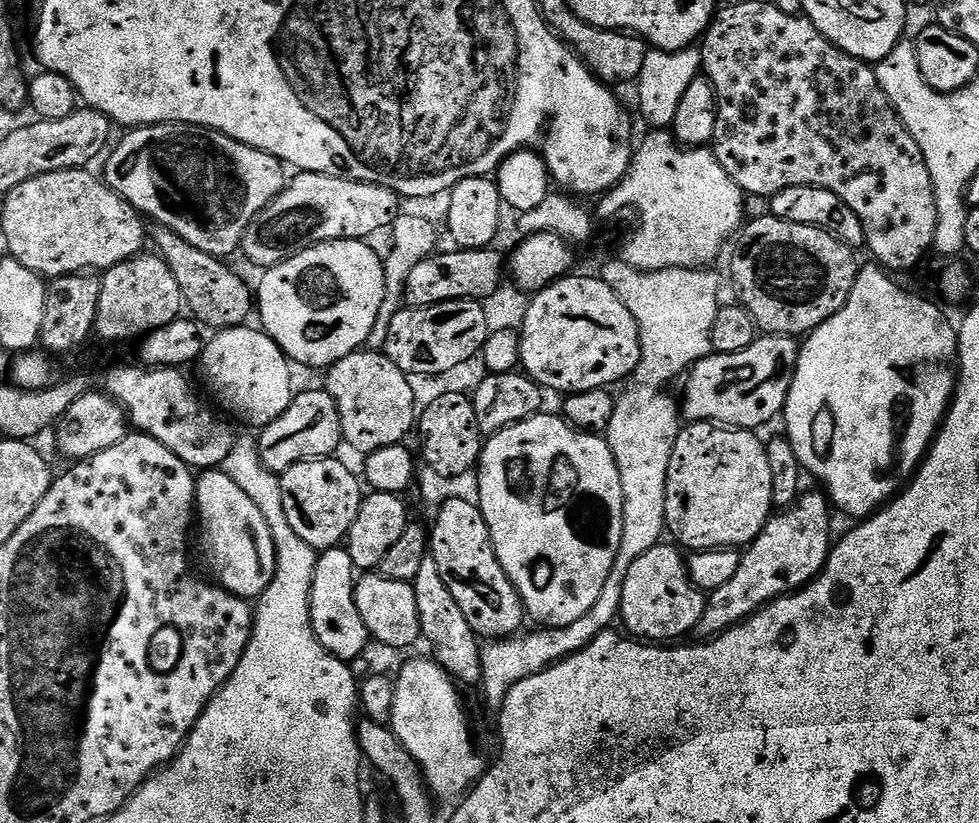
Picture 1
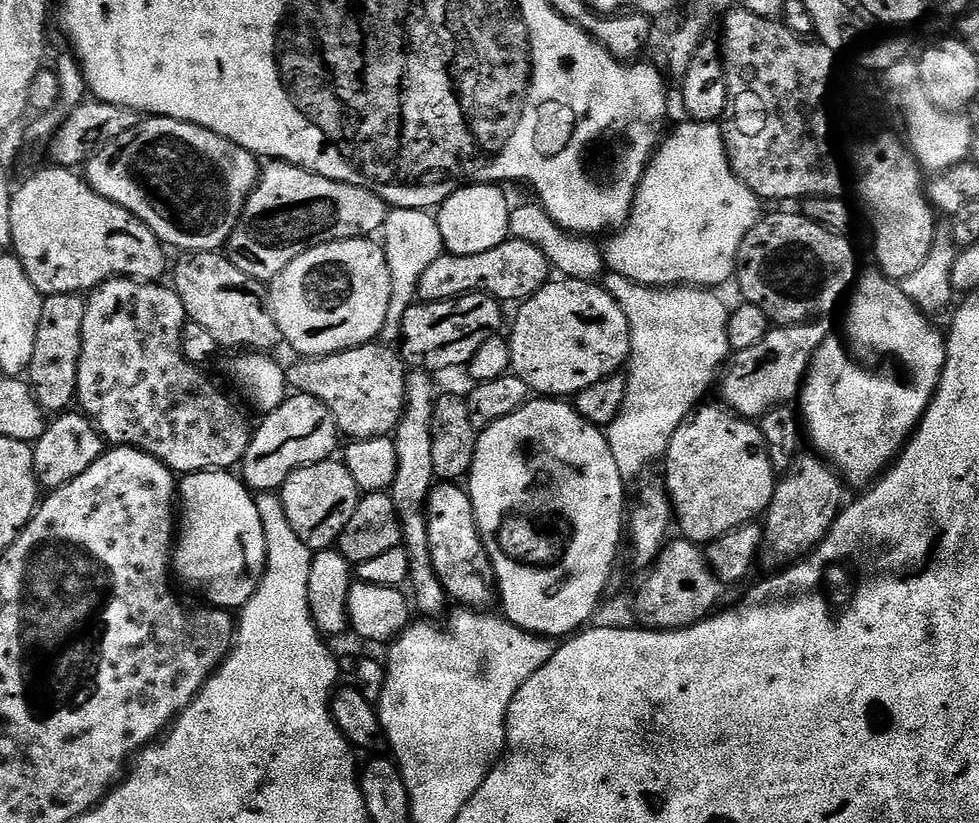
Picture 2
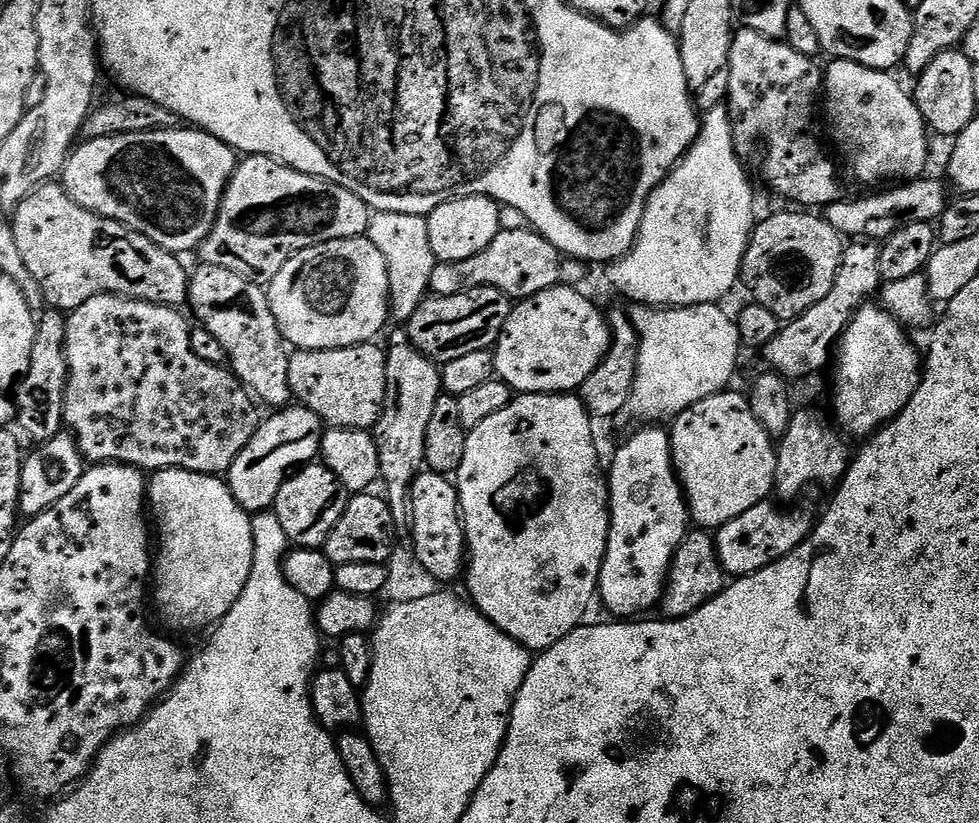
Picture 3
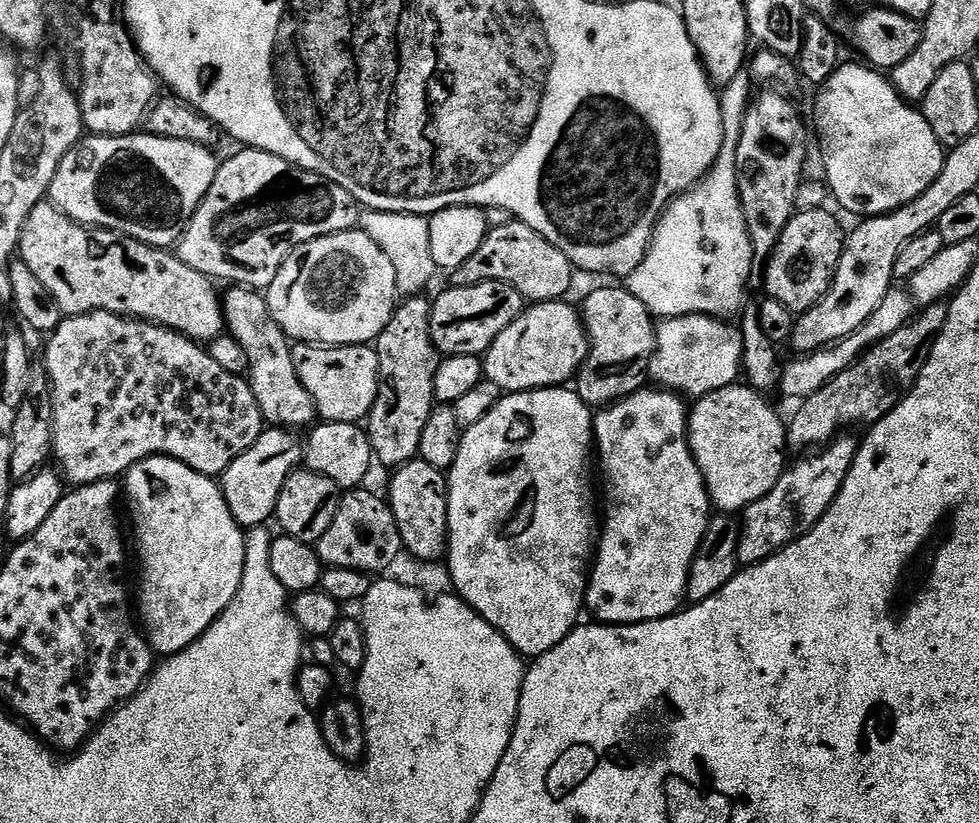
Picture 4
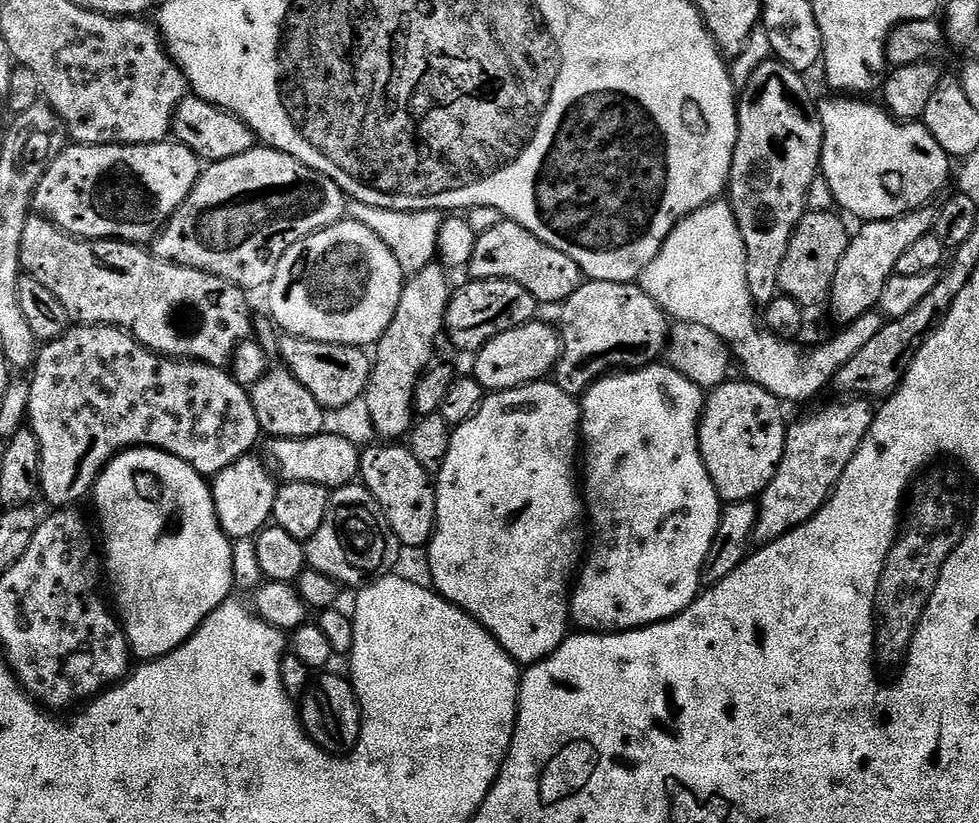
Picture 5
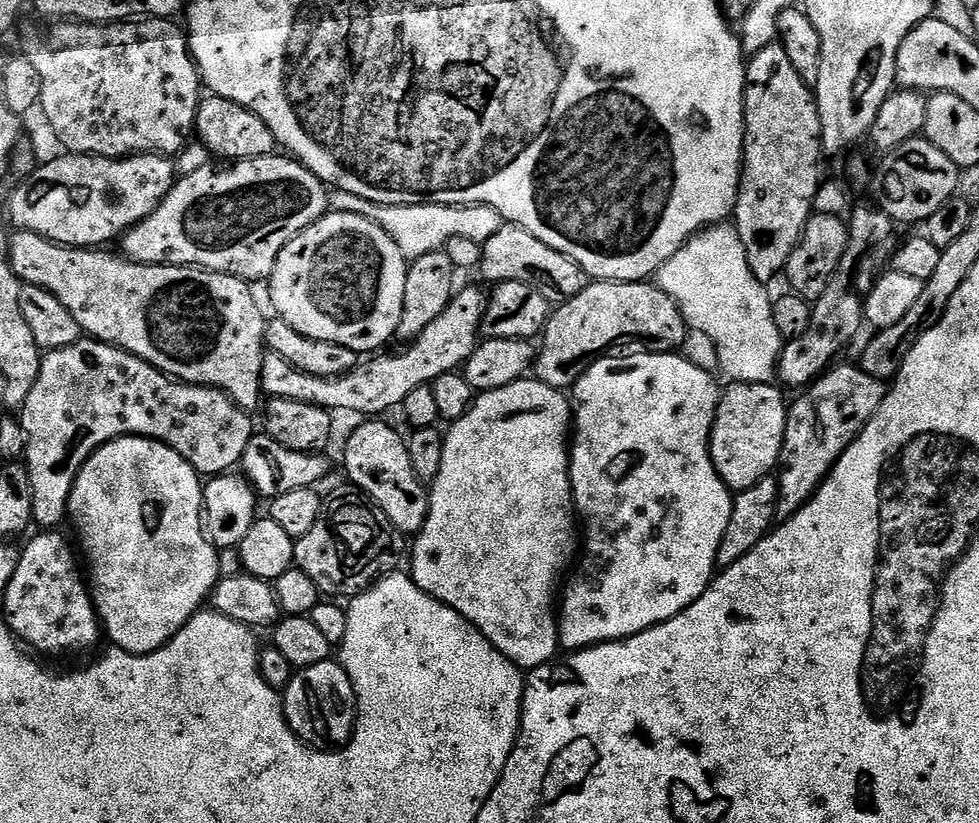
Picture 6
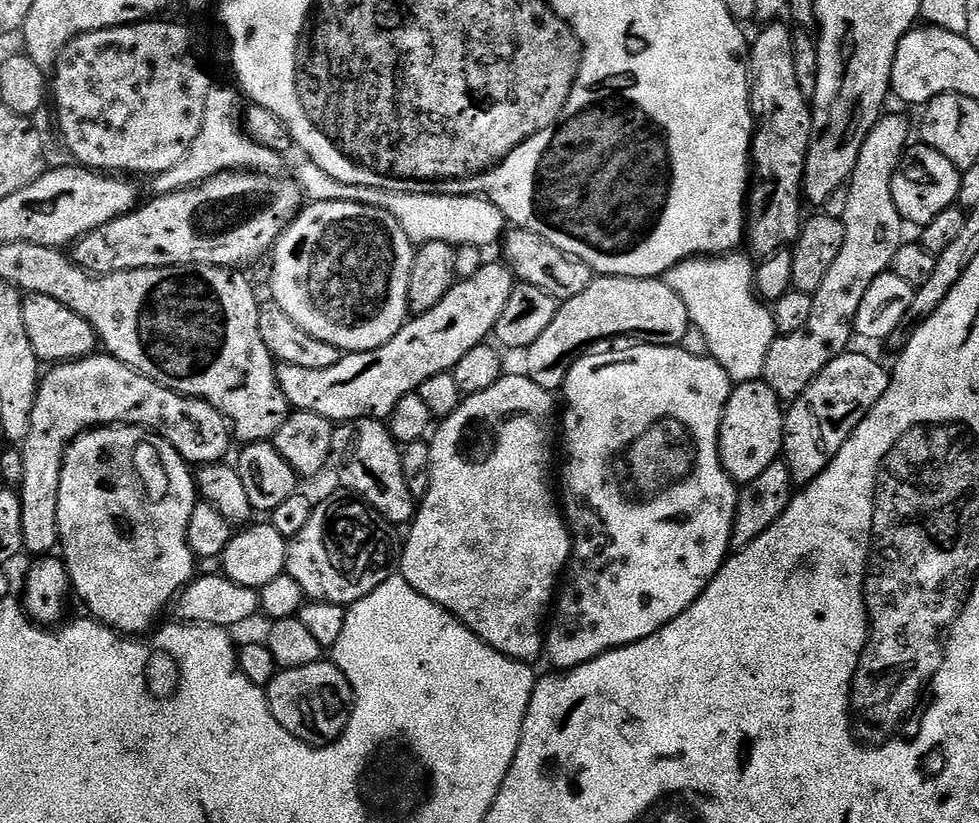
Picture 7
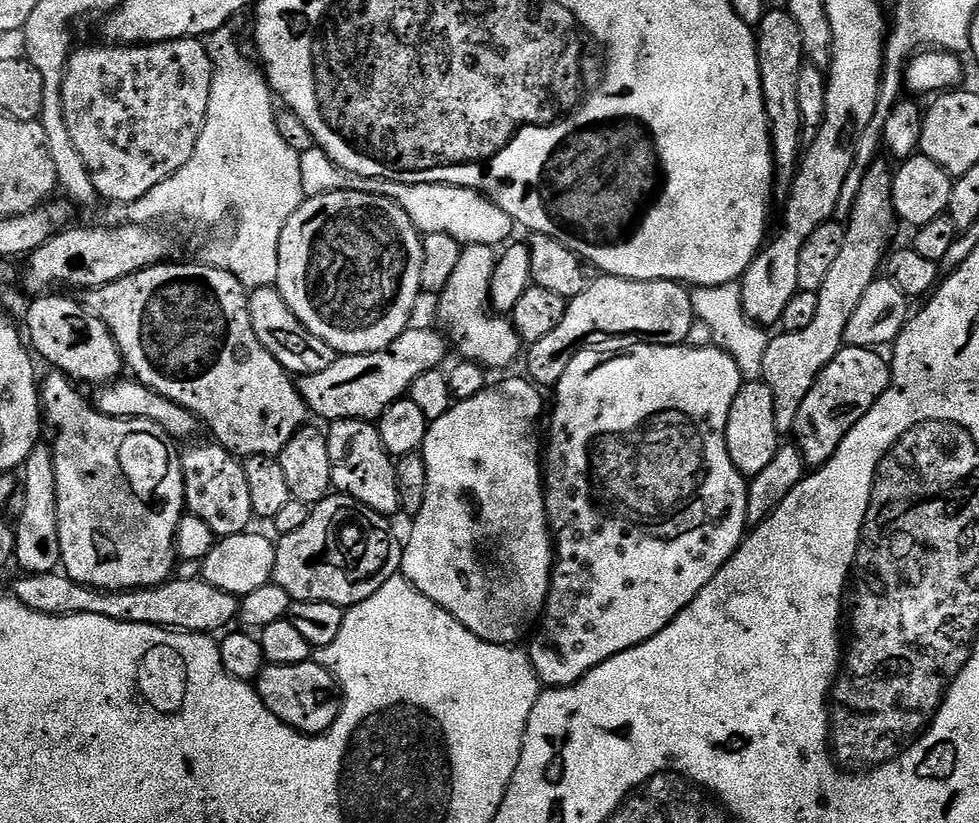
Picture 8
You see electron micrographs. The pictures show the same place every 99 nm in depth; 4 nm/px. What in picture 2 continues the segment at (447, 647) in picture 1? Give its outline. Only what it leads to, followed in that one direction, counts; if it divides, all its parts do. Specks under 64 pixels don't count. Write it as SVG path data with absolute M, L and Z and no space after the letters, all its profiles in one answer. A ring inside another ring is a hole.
M412 370L407 373L406 392L404 394L404 413L392 436L394 450L398 456L398 472L394 474L394 482L390 495L394 502L394 510L400 523L400 538L410 558L410 600L415 611L421 612L424 618L440 618L449 611L450 597L442 586L438 574L430 558L430 532L428 530L428 496L432 493L436 475L434 474L434 457L430 451L432 423L434 422L434 406L438 399L438 391L432 385L433 377L423 370Z

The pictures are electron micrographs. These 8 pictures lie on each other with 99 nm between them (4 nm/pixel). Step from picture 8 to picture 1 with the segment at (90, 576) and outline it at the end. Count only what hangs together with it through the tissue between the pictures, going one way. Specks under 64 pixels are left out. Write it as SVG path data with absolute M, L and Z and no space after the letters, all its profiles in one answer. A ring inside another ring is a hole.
M204 470L199 473L196 482L196 516L198 517L200 544L204 547L204 560L208 563L209 570L212 571L211 579L230 594L242 596L249 602L255 601L276 577L274 538L258 506L254 506L254 501L235 484L234 478L227 476L223 470Z

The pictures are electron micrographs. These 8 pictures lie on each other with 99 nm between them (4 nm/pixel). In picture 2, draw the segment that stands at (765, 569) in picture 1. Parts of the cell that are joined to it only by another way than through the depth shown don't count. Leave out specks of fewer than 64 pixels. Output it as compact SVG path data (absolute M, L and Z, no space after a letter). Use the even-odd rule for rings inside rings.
M819 454L804 455L797 455L790 470L777 479L770 506L762 517L762 560L772 570L783 570L812 553L826 538L846 504L846 485L840 473Z

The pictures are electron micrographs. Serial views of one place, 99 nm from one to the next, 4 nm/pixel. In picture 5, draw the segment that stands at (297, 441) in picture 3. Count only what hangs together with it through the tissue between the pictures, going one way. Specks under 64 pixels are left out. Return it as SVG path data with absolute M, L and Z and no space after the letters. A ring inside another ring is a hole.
M249 454L226 466L211 481L212 497L216 507L216 517L222 530L229 540L250 540L264 531L266 525L272 520L274 498L276 497L277 481L263 459Z

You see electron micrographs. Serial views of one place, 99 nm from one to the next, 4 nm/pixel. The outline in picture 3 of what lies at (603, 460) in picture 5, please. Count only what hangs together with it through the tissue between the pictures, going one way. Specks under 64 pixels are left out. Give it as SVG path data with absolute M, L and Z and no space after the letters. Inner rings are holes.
M644 426L634 433L617 450L606 476L610 534L598 600L616 618L640 618L661 603L672 559L690 531L688 501L672 465L672 438L660 428Z

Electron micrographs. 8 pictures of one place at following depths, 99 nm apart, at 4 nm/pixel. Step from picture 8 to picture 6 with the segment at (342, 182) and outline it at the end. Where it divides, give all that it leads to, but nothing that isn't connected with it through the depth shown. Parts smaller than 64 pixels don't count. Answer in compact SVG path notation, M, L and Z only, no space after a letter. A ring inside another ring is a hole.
M341 188L331 193L330 208L334 212L356 212L382 226L382 230L389 232L394 242L398 242L402 254L409 261L416 260L422 254L447 249L454 238L470 238L483 246L490 238L494 238L494 234L498 234L506 222L498 210L485 204L379 204L370 202L370 198L358 198L358 194L350 194Z

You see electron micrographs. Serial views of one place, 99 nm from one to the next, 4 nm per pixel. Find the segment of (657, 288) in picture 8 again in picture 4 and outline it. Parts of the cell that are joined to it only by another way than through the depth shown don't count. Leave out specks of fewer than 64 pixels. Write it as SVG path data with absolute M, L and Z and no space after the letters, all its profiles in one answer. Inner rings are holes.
M624 286L594 289L584 300L582 319L590 343L588 356L574 377L574 390L589 408L599 410L640 391L656 352L658 324L646 306Z

